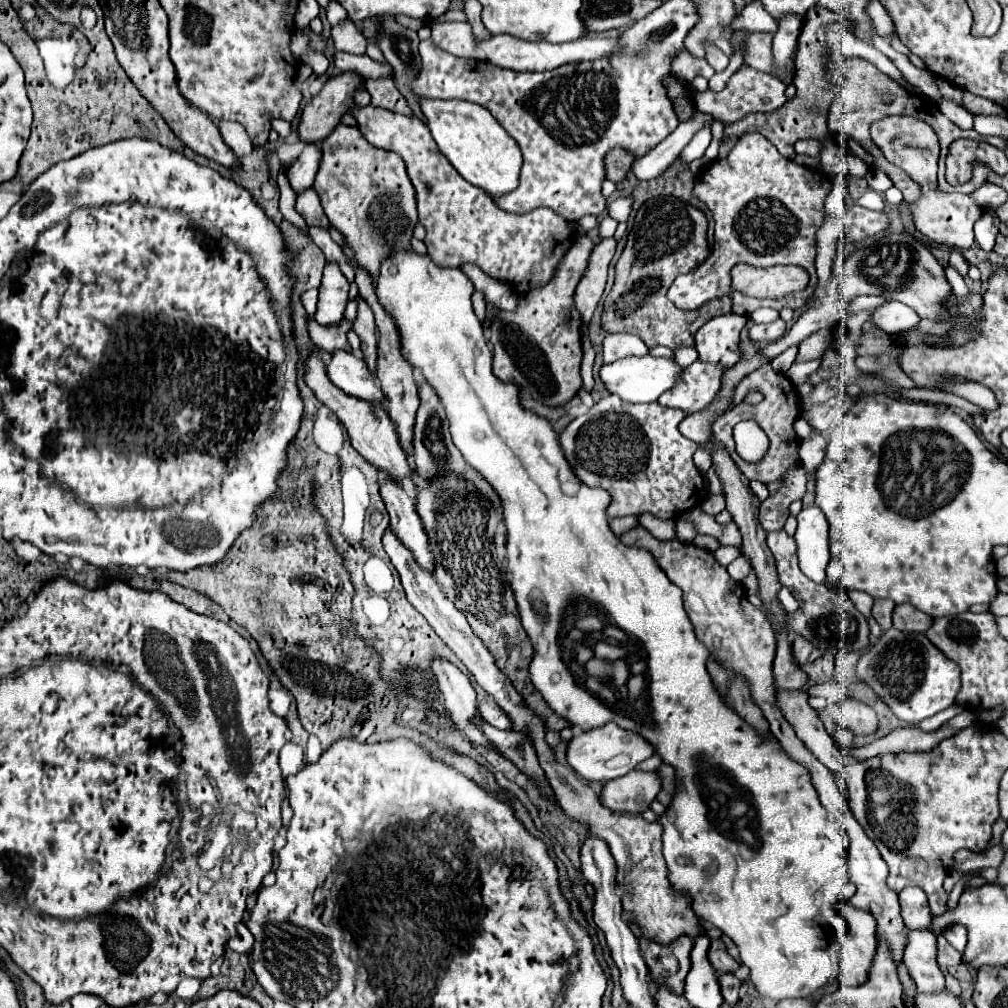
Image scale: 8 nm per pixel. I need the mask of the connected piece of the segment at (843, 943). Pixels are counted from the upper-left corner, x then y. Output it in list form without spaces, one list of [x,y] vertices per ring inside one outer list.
[[[843,903],[839,913],[849,923],[847,933],[839,939],[839,983],[855,987],[865,981],[869,971],[869,959],[873,959],[873,947],[877,943],[877,921],[869,911],[857,909],[851,903]]]

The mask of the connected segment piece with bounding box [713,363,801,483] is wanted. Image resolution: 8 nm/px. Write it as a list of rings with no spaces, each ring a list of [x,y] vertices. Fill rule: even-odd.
[[[769,363],[761,365],[759,369],[755,369],[751,375],[747,375],[735,389],[735,407],[731,411],[727,411],[725,415],[721,415],[715,425],[713,425],[713,443],[721,449],[725,449],[731,459],[737,463],[739,471],[751,481],[751,479],[757,479],[761,483],[771,483],[771,481],[781,481],[785,479],[785,473],[799,463],[799,443],[797,441],[797,435],[793,431],[793,423],[795,419],[799,417],[801,413],[801,407],[799,407],[799,393],[797,393],[797,387],[783,375],[783,373],[777,373]],[[751,391],[759,391],[763,395],[763,401],[757,403],[757,405],[749,405],[745,403],[745,397],[751,393]],[[741,419],[753,419],[757,421],[763,431],[767,433],[771,445],[769,445],[769,451],[767,455],[761,459],[761,463],[755,463],[755,465],[749,465],[745,461],[741,461],[735,453],[735,443],[733,443],[733,427],[741,421]]]

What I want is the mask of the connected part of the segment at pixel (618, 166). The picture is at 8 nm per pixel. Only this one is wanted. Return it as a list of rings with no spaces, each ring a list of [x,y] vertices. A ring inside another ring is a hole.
[[[621,147],[611,149],[605,155],[605,173],[606,179],[614,183],[618,183],[626,178],[626,175],[631,169],[633,163],[633,153]],[[609,157],[609,161],[607,161]]]

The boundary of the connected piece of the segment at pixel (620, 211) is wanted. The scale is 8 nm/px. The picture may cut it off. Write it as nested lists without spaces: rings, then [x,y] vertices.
[[[619,197],[607,205],[607,215],[613,217],[617,223],[627,221],[629,211],[631,211],[631,197]]]

